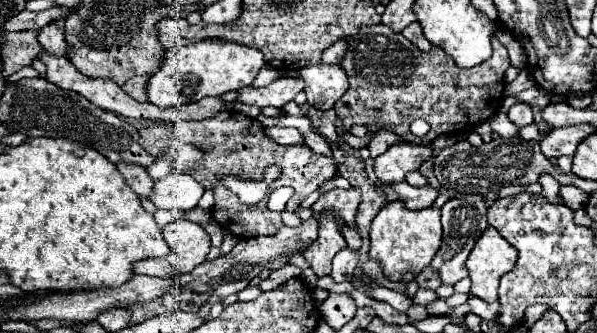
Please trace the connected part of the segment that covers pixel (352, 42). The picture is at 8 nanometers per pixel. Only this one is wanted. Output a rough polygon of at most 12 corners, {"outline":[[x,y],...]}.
{"outline":[[384,24],[346,38],[346,132],[414,118],[468,134],[504,100],[506,48],[462,70]]}

